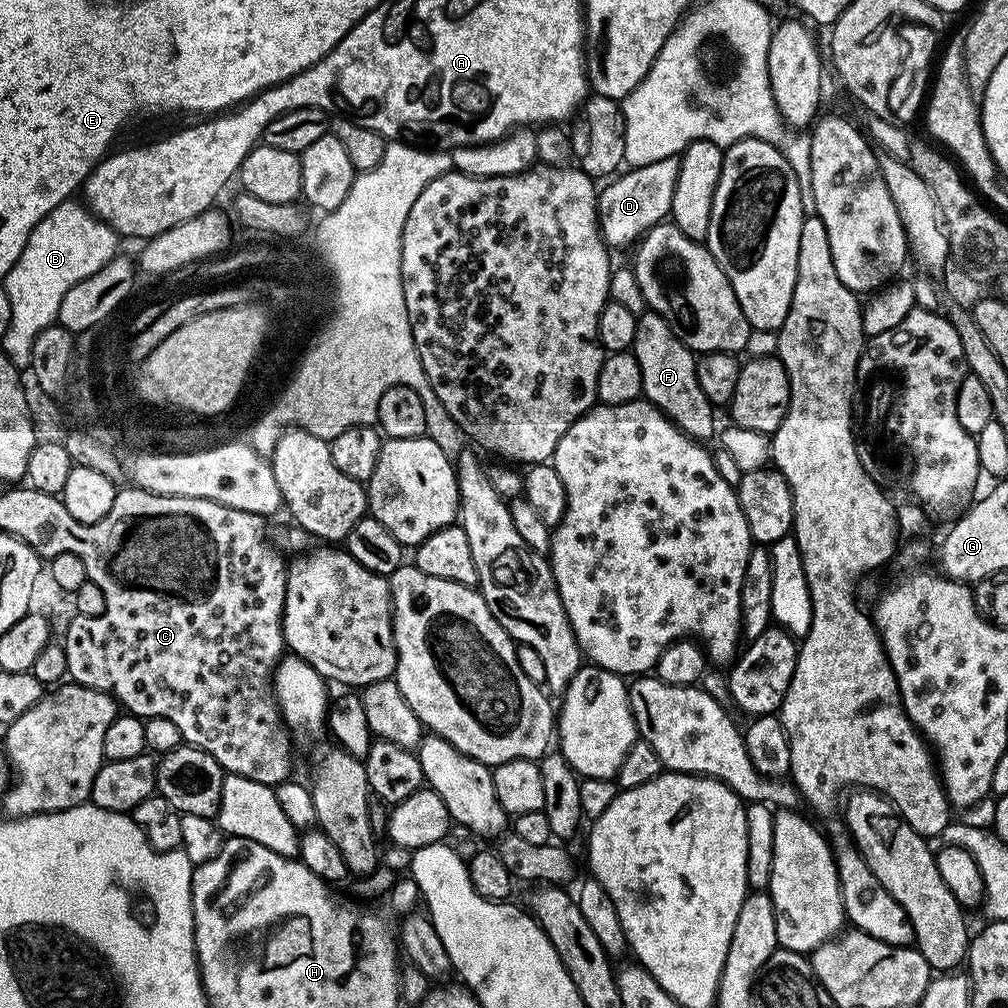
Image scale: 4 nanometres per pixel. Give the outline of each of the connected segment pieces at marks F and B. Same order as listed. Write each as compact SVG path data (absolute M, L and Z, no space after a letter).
M648 310L645 313L645 316L641 315L636 321L636 333L630 349L642 370L643 399L647 400L649 404L653 404L663 416L668 417L676 427L681 428L693 440L708 442L711 436L713 439L718 425L716 426L716 416L712 413L715 412L713 404L706 398L706 394L702 394L702 386L698 386L698 374L696 373L697 357L692 349L687 348L678 339L674 334L674 330L670 330L668 323L657 312Z
M69 198L59 204L30 234L18 262L2 278L2 286L10 298L10 330L2 337L2 350L10 358L10 362L18 370L32 367L32 347L42 330L53 327L57 323L62 306L62 298L66 298L66 290L86 278L90 278L102 266L106 266L117 255L116 243L118 237L109 224L104 224L89 212L83 203Z

